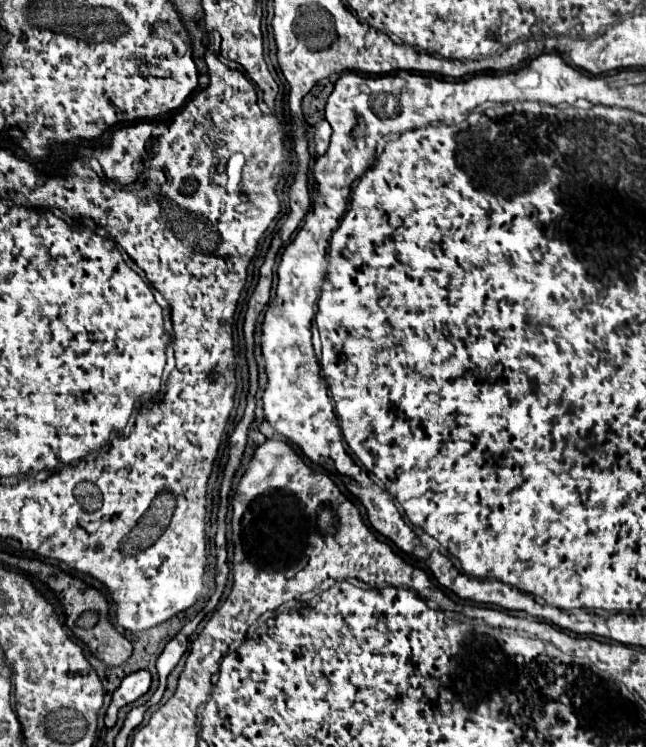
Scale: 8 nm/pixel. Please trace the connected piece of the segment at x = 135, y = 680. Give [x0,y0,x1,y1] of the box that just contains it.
[104,671,150,727]

